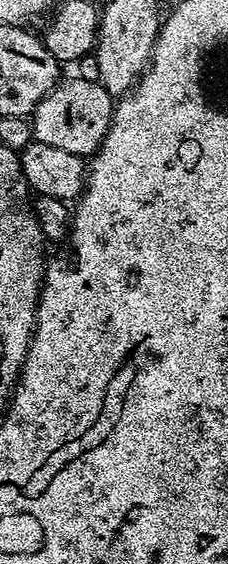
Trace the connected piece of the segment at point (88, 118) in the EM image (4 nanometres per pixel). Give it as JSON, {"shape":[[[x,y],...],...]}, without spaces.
{"shape":[[[72,75],[68,81],[67,78],[60,80],[59,84],[54,85],[47,92],[45,99],[41,99],[41,103],[37,103],[34,113],[29,118],[31,132],[36,141],[49,143],[49,147],[61,147],[61,151],[73,151],[73,155],[87,159],[99,150],[100,143],[109,131],[112,108],[111,92],[104,85],[100,85],[98,81],[87,81],[81,76]]]}

